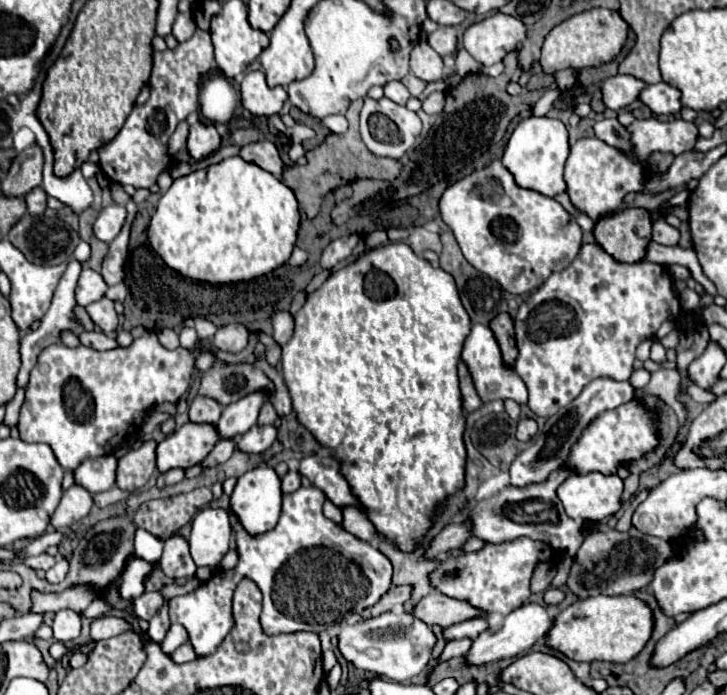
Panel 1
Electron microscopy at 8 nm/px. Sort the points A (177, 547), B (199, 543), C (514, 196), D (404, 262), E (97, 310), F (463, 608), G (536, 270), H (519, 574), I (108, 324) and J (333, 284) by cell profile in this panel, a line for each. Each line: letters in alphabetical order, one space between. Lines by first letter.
A
B
C G
D J
E I
F
H

